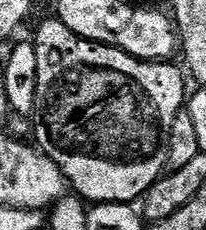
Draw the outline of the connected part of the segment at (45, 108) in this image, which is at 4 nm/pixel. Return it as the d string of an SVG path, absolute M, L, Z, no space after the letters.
M51 19L46 21L38 29L38 34L32 38L32 44L38 60L38 78L36 79L36 103L32 114L32 137L37 148L45 153L56 167L66 177L69 188L83 202L101 203L113 205L115 203L134 203L146 196L146 192L157 183L158 178L167 172L167 149L170 142L172 123L182 111L186 103L188 88L184 81L183 73L174 66L173 62L141 61L136 57L130 57L126 52L112 48L110 45L102 45L95 41L84 40L78 37L62 21Z

